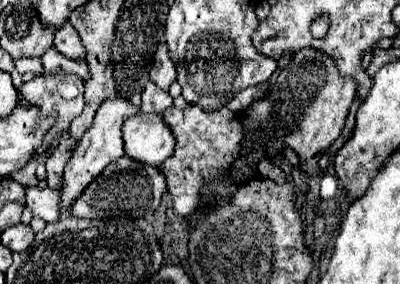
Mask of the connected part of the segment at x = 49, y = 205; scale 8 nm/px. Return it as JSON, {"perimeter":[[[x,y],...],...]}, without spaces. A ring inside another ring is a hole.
{"perimeter":[[[24,187],[24,189],[26,189],[26,207],[34,213],[34,217],[44,219],[46,223],[58,221],[62,189],[40,189],[40,187]]]}

